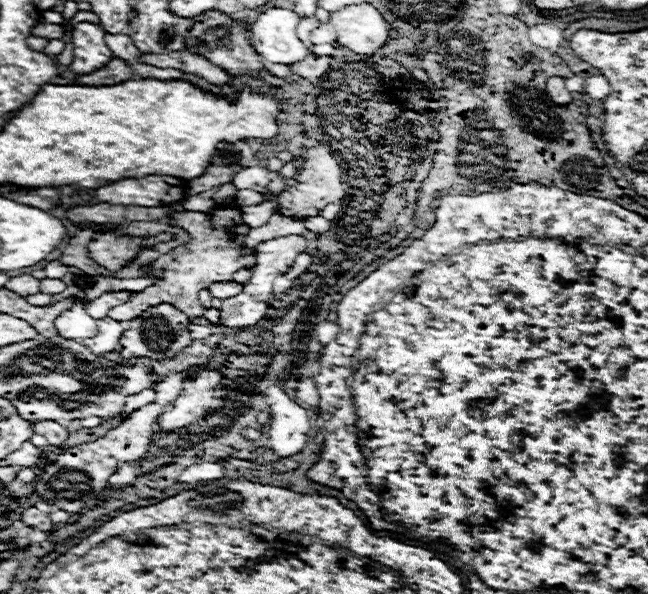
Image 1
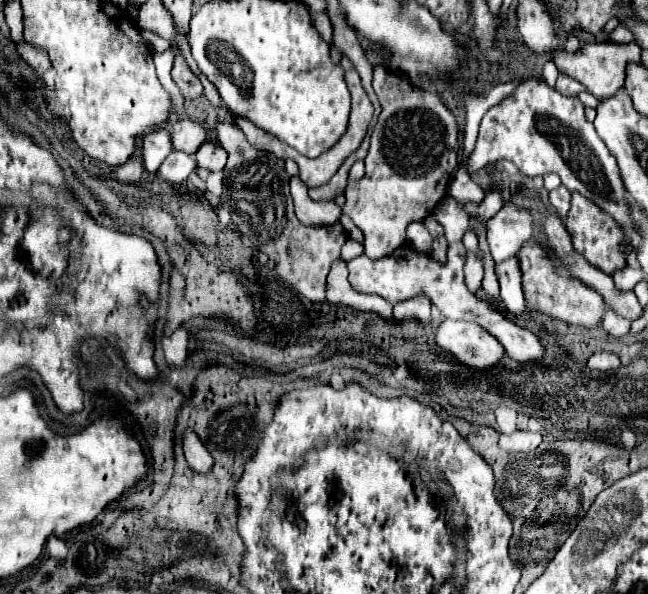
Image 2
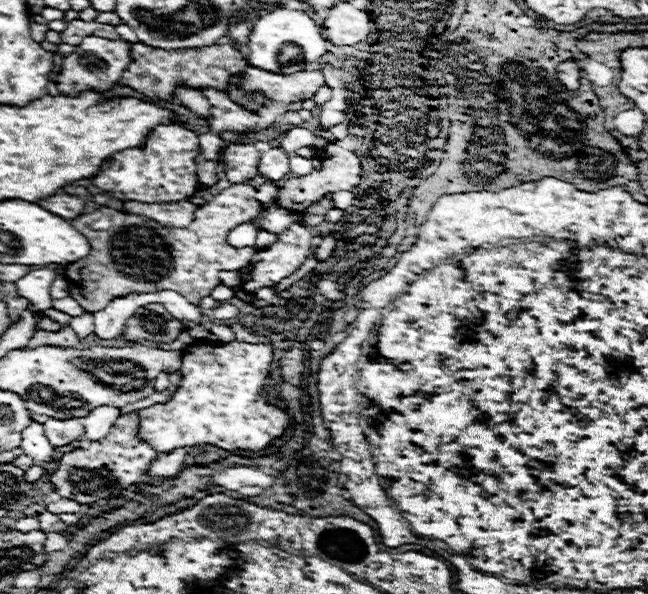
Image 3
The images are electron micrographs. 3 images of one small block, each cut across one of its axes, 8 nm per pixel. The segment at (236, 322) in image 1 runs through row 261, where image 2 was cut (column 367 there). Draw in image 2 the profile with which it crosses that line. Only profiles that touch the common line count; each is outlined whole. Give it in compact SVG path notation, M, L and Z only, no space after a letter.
M444 235L448 242L446 264L438 264L434 258L428 254L416 252L408 242L406 246L398 248L392 256L380 258L380 260L370 260L366 254L354 258L348 262L350 270L350 284L356 292L360 294L378 294L390 304L404 302L418 292L424 292L436 308L452 320L470 320L480 324L484 330L488 330L492 336L500 340L500 344L506 348L506 354L516 360L518 364L528 364L528 362L540 362L544 358L544 346L540 344L538 336L534 336L530 330L516 326L512 320L504 316L502 310L498 310L496 304L482 300L474 294L468 292L464 284L464 264L466 264L466 248L462 244L460 236Z

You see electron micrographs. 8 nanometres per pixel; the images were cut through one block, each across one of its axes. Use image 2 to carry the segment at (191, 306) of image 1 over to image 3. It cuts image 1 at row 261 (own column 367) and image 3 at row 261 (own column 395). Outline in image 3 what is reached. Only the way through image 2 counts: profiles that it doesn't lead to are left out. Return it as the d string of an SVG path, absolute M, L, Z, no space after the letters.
M232 184L208 204L198 206L192 224L186 228L166 228L146 216L132 216L106 206L70 220L78 232L88 236L88 244L92 244L92 252L84 260L66 266L70 296L88 312L100 312L116 296L126 296L128 292L162 290L180 292L190 304L198 306L204 296L210 296L222 284L218 272L238 272L260 250L256 246L234 248L226 242L230 230L258 214L260 202L254 196L256 188Z

